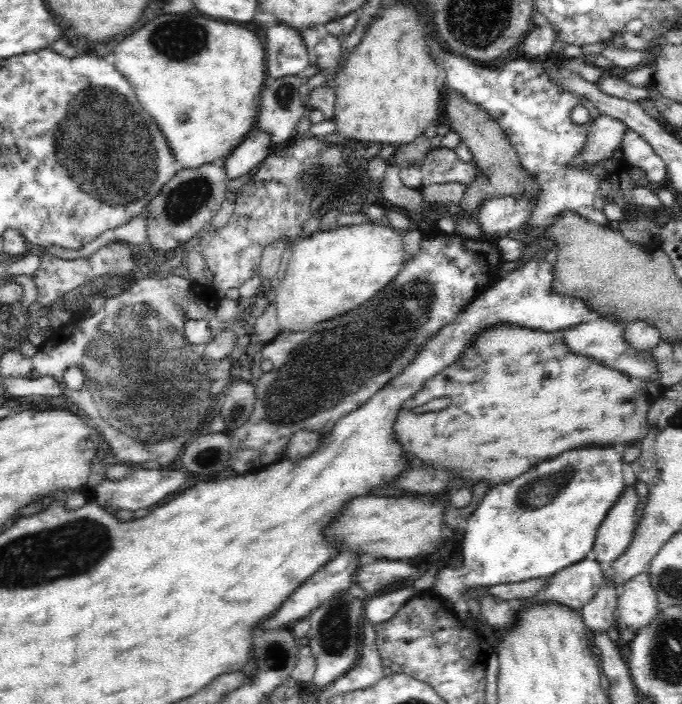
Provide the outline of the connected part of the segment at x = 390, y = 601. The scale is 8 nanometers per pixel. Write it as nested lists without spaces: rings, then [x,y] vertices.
[[[406,582],[406,586],[401,588],[378,596],[368,597],[364,603],[366,619],[370,619],[374,625],[390,620],[400,611],[400,608],[404,607],[404,604],[407,604],[407,600],[410,600],[412,595],[418,593],[412,583]]]

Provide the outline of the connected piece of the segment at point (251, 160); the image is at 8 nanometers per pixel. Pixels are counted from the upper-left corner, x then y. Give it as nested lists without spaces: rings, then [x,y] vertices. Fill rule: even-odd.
[[[254,128],[245,142],[242,142],[230,156],[224,159],[223,169],[227,182],[253,173],[268,156],[271,148],[270,137]]]

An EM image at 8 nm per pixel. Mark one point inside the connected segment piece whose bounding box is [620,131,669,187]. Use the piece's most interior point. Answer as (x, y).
(638, 152)

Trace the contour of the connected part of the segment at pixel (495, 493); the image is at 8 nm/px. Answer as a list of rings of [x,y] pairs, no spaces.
[[[594,445],[592,448],[572,448],[572,450],[566,450],[566,452],[562,452],[562,454],[558,454],[556,458],[552,458],[552,460],[546,460],[546,462],[540,462],[536,468],[532,468],[532,470],[528,470],[524,476],[516,478],[516,480],[512,480],[512,482],[506,482],[506,484],[498,484],[498,486],[494,486],[494,488],[490,488],[488,492],[484,495],[482,501],[480,504],[478,504],[476,510],[470,514],[468,517],[468,520],[464,523],[464,540],[462,540],[462,554],[463,554],[463,566],[460,569],[449,569],[449,568],[444,568],[444,569],[439,569],[436,571],[436,575],[434,576],[434,584],[433,584],[433,591],[438,593],[438,595],[444,597],[444,600],[448,600],[449,604],[452,604],[452,607],[456,610],[456,615],[460,616],[460,619],[464,619],[465,622],[465,617],[466,617],[466,612],[468,612],[468,603],[465,600],[465,594],[466,590],[473,588],[473,587],[487,587],[490,588],[490,586],[496,586],[497,584],[510,584],[510,583],[515,583],[518,581],[523,581],[523,580],[528,580],[534,577],[541,577],[541,576],[550,576],[556,574],[556,572],[562,570],[563,568],[566,568],[567,566],[576,564],[577,562],[580,562],[584,558],[584,555],[588,551],[593,550],[593,544],[597,535],[597,529],[599,528],[600,524],[602,524],[602,521],[604,518],[606,518],[606,514],[608,514],[608,510],[620,500],[620,496],[626,492],[626,488],[628,488],[628,484],[626,483],[626,480],[624,479],[624,465],[625,465],[625,460],[624,456],[622,454],[622,449],[620,446],[616,445]]]

